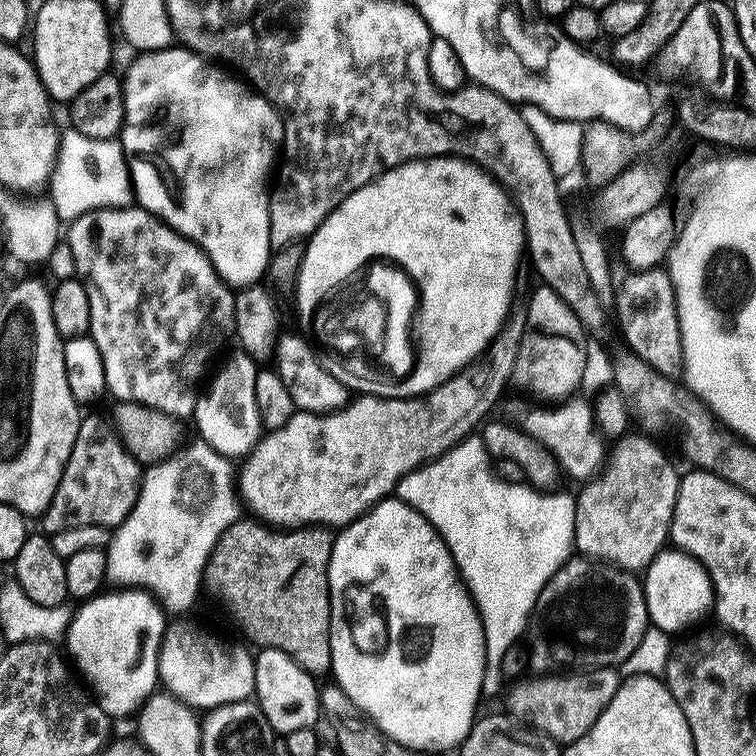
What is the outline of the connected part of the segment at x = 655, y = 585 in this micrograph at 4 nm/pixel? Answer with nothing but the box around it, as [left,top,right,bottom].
[642,550,714,634]

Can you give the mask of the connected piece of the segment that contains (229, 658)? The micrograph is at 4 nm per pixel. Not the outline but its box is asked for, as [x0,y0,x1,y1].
[158,618,256,710]

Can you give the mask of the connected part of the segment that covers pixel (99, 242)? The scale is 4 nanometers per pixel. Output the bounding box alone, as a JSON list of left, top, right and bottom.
[66,208,236,412]

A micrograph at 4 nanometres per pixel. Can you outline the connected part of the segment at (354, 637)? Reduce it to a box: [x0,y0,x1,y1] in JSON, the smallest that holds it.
[328,498,484,753]

